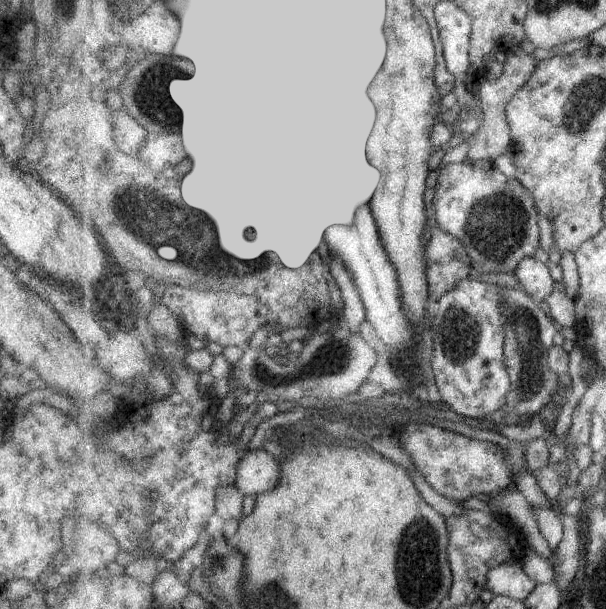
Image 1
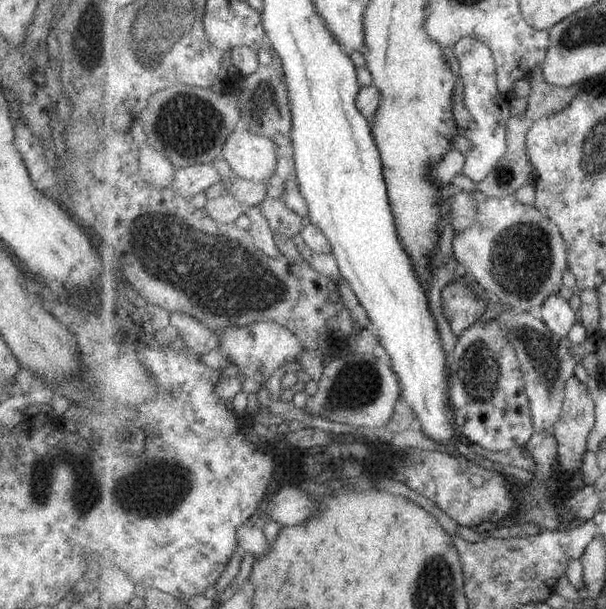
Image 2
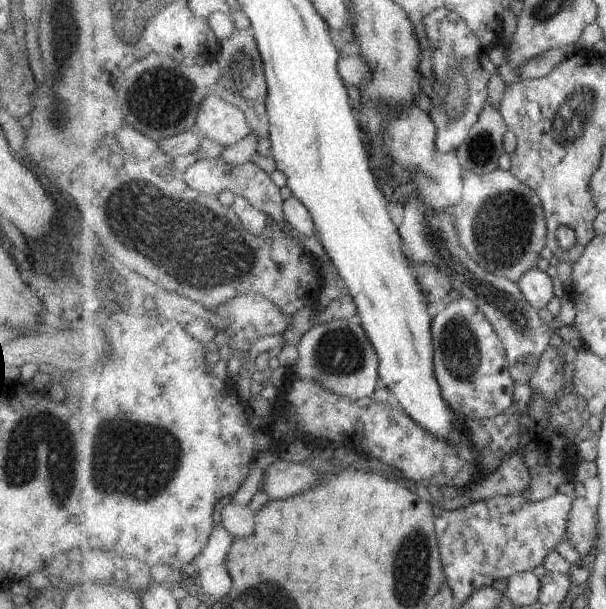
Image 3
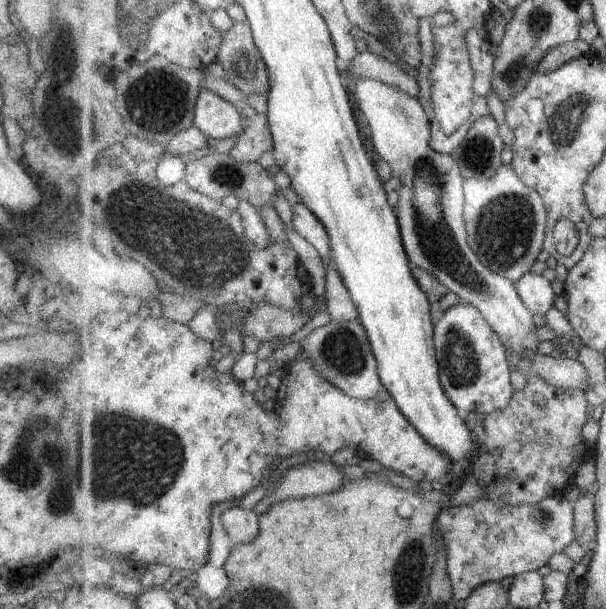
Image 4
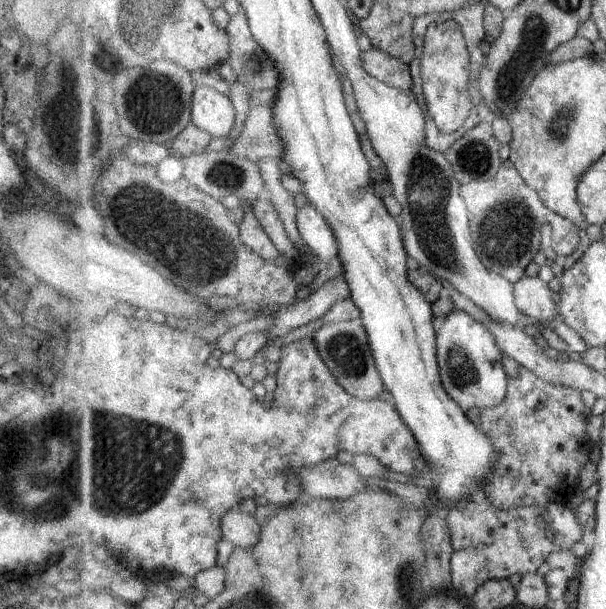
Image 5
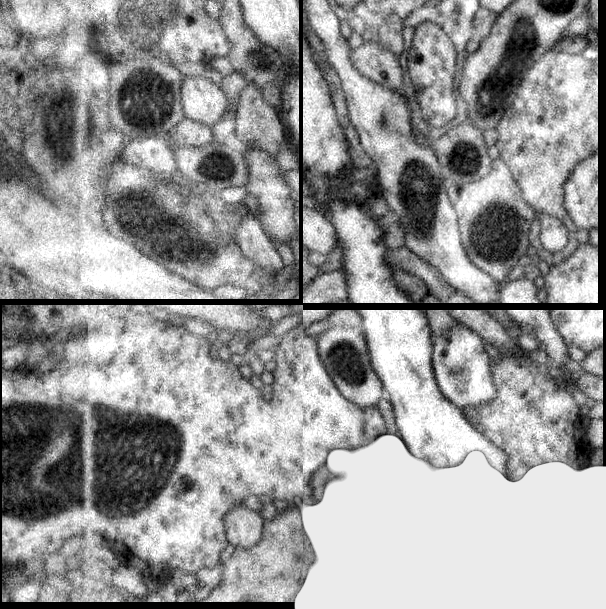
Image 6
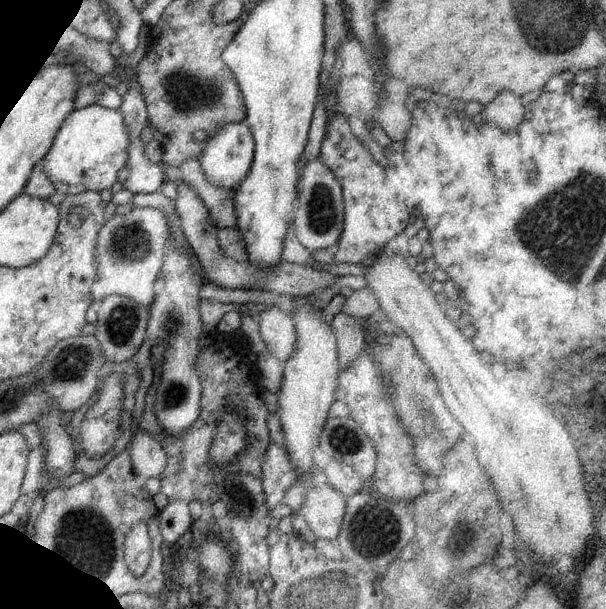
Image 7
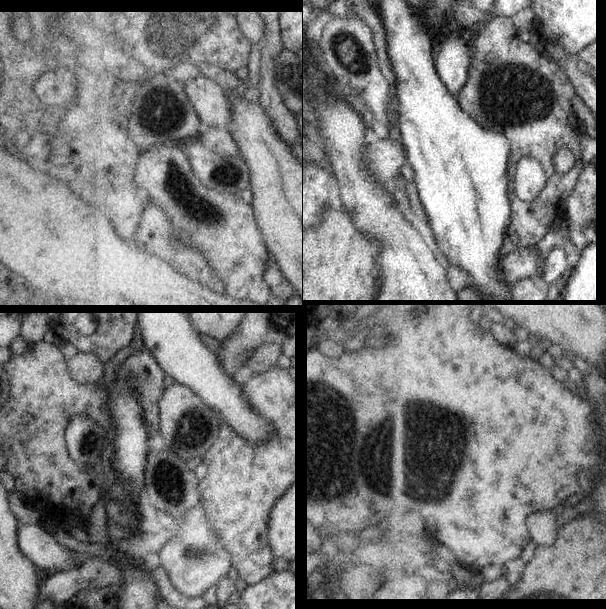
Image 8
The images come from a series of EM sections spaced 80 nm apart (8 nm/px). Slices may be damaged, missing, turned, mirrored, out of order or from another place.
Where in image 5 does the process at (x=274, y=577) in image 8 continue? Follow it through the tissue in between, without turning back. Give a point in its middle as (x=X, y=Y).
(x=595, y=293)

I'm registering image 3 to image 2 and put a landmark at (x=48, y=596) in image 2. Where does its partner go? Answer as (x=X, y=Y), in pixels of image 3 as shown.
(x=29, y=568)

